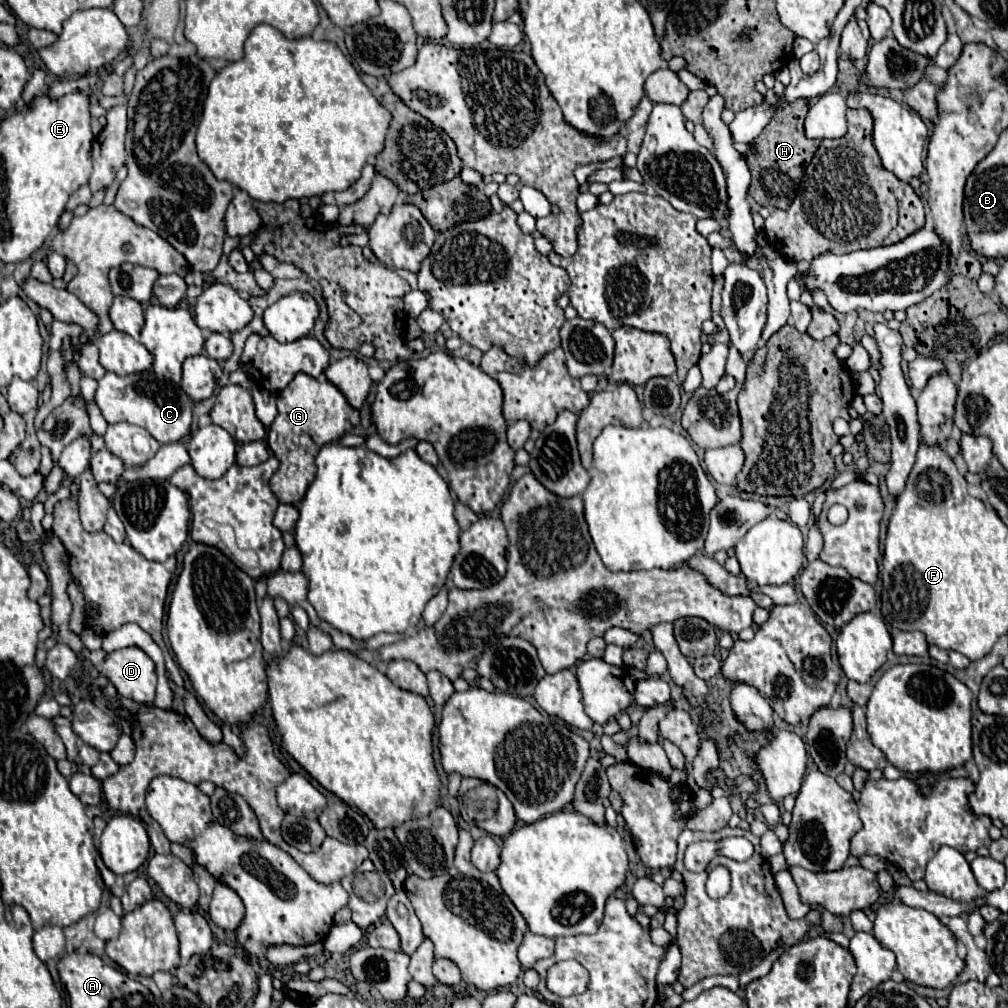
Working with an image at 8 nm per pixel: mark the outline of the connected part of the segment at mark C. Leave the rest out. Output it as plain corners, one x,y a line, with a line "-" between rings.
144,370
140,374
130,374
124,378
106,372
106,376
98,382
96,404
108,424
128,422
140,426
148,430
160,444
180,442
184,436
190,434
194,400
184,390
180,390
180,384
168,378
158,378
152,370

